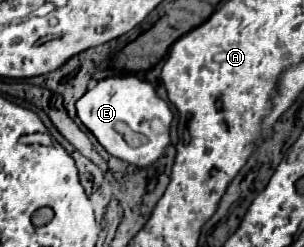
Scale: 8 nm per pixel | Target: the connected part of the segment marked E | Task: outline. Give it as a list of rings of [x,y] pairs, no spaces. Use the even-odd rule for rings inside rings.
[[[135,75],[107,77],[97,81],[77,101],[77,117],[97,137],[109,155],[129,165],[137,165],[139,169],[149,167],[153,161],[163,157],[167,145],[171,143],[169,127],[173,121],[173,111],[163,99],[157,97],[151,83]]]

